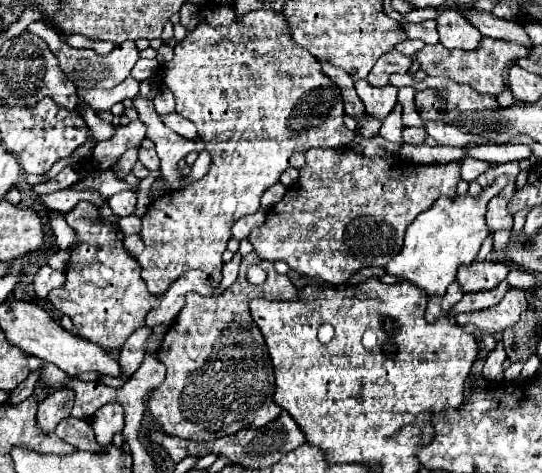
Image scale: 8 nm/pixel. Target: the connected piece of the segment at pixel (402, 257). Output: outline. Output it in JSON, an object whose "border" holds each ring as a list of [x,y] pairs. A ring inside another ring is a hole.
{"border":[[[497,178],[495,184],[491,184],[487,190],[483,190],[477,198],[473,196],[455,196],[453,200],[449,198],[439,198],[431,210],[421,212],[413,224],[407,228],[405,234],[405,244],[401,252],[389,260],[385,266],[385,272],[395,276],[399,282],[411,282],[417,288],[425,290],[429,296],[445,296],[449,284],[455,282],[459,266],[469,266],[483,240],[487,238],[489,230],[485,226],[485,212],[487,204],[497,192],[503,190],[507,184],[507,178]]]}

